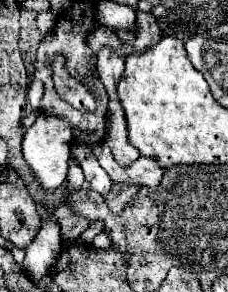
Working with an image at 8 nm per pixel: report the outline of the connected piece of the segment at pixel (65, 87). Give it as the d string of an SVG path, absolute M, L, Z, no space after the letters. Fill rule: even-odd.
M58 54L52 63L52 78L55 89L58 90L62 100L66 100L70 106L74 106L76 110L82 112L82 98L72 98L72 76L67 71L65 62L66 56Z

